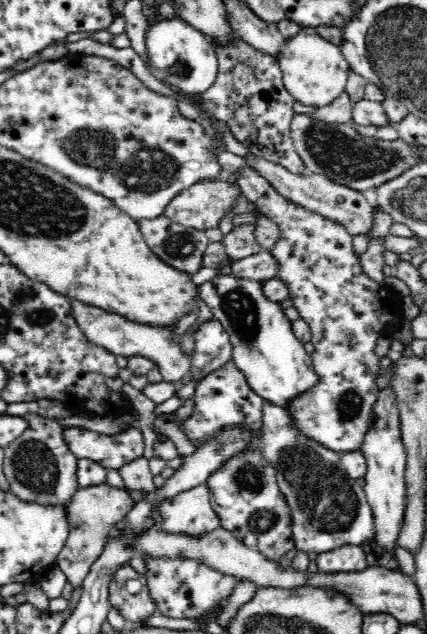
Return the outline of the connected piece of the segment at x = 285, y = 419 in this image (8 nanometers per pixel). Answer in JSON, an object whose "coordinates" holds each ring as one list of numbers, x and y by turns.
{"coordinates":[[268,401,263,406,262,431,260,453,276,471,276,485,290,509,291,529,298,550,322,554,338,546,358,546,365,540,374,540,371,508,363,488,346,473,340,453,305,436,286,409,270,405]]}

